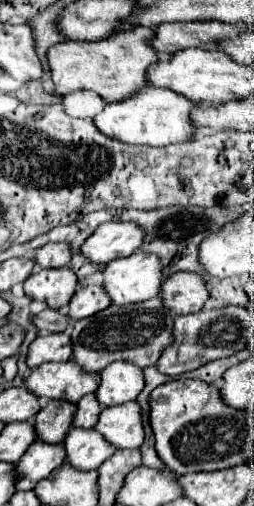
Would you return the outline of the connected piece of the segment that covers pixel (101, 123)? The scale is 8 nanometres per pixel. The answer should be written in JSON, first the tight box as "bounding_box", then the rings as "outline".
{"bounding_box":[94,84,194,146],"outline":[[[147,84],[143,89],[124,98],[120,102],[106,104],[100,114],[94,116],[94,124],[98,130],[110,138],[116,138],[126,144],[146,144],[146,146],[166,146],[190,140],[194,134],[194,126],[190,122],[192,102],[174,94],[172,90],[156,90]]]}

